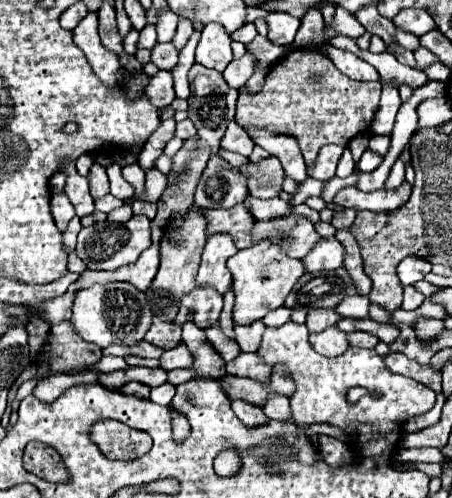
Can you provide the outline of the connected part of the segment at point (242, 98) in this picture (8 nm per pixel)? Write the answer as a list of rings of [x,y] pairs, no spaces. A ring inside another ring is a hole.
[[[295,49],[271,67],[261,93],[239,93],[235,119],[245,129],[255,125],[297,137],[305,163],[313,165],[323,145],[335,143],[347,147],[359,131],[365,131],[371,125],[379,107],[379,95],[379,81],[353,81],[343,75],[325,53],[319,53],[317,49]]]

